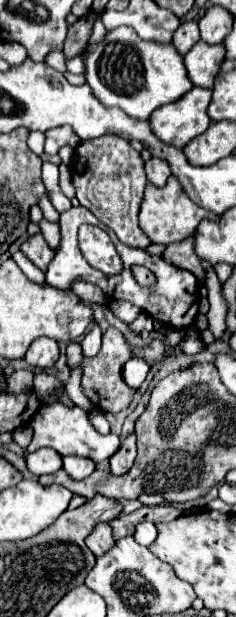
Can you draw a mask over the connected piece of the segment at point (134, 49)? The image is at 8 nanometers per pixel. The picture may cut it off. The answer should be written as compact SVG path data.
M122 26L120 30L110 30L102 44L88 46L84 64L86 64L86 74L84 74L86 82L92 86L92 92L96 94L96 98L104 106L116 106L136 120L146 120L156 108L176 102L180 96L184 96L192 88L192 84L188 82L188 76L184 74L184 60L172 44L160 46L156 42L146 42L138 38L138 34L134 30L128 30L126 26Z

